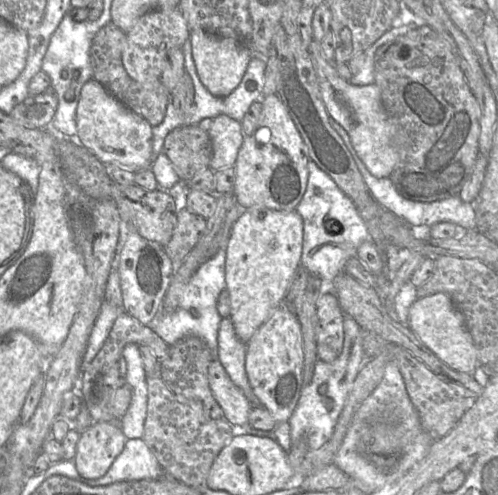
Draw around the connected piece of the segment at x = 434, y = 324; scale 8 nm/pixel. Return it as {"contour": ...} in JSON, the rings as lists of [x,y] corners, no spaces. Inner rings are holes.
{"contour":[[[439,292],[417,298],[409,308],[408,326],[418,339],[450,368],[473,374],[479,366],[477,350],[464,316],[447,294]]]}

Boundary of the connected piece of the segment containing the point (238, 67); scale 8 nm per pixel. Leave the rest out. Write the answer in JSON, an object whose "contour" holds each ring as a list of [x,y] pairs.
{"contour":[[[202,29],[192,30],[190,40],[193,59],[201,82],[213,95],[228,96],[238,87],[246,72],[252,57],[250,48],[236,39],[213,35]]]}

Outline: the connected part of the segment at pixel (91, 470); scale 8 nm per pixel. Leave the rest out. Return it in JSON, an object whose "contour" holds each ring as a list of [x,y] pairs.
{"contour":[[[94,423],[83,432],[73,459],[78,473],[86,479],[106,475],[125,447],[127,437],[119,424]]]}

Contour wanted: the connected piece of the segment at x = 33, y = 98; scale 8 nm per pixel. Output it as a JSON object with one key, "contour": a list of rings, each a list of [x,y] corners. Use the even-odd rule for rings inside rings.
{"contour":[[[48,89],[37,95],[29,95],[16,105],[9,116],[18,124],[30,129],[48,129],[58,105],[56,94]]]}

